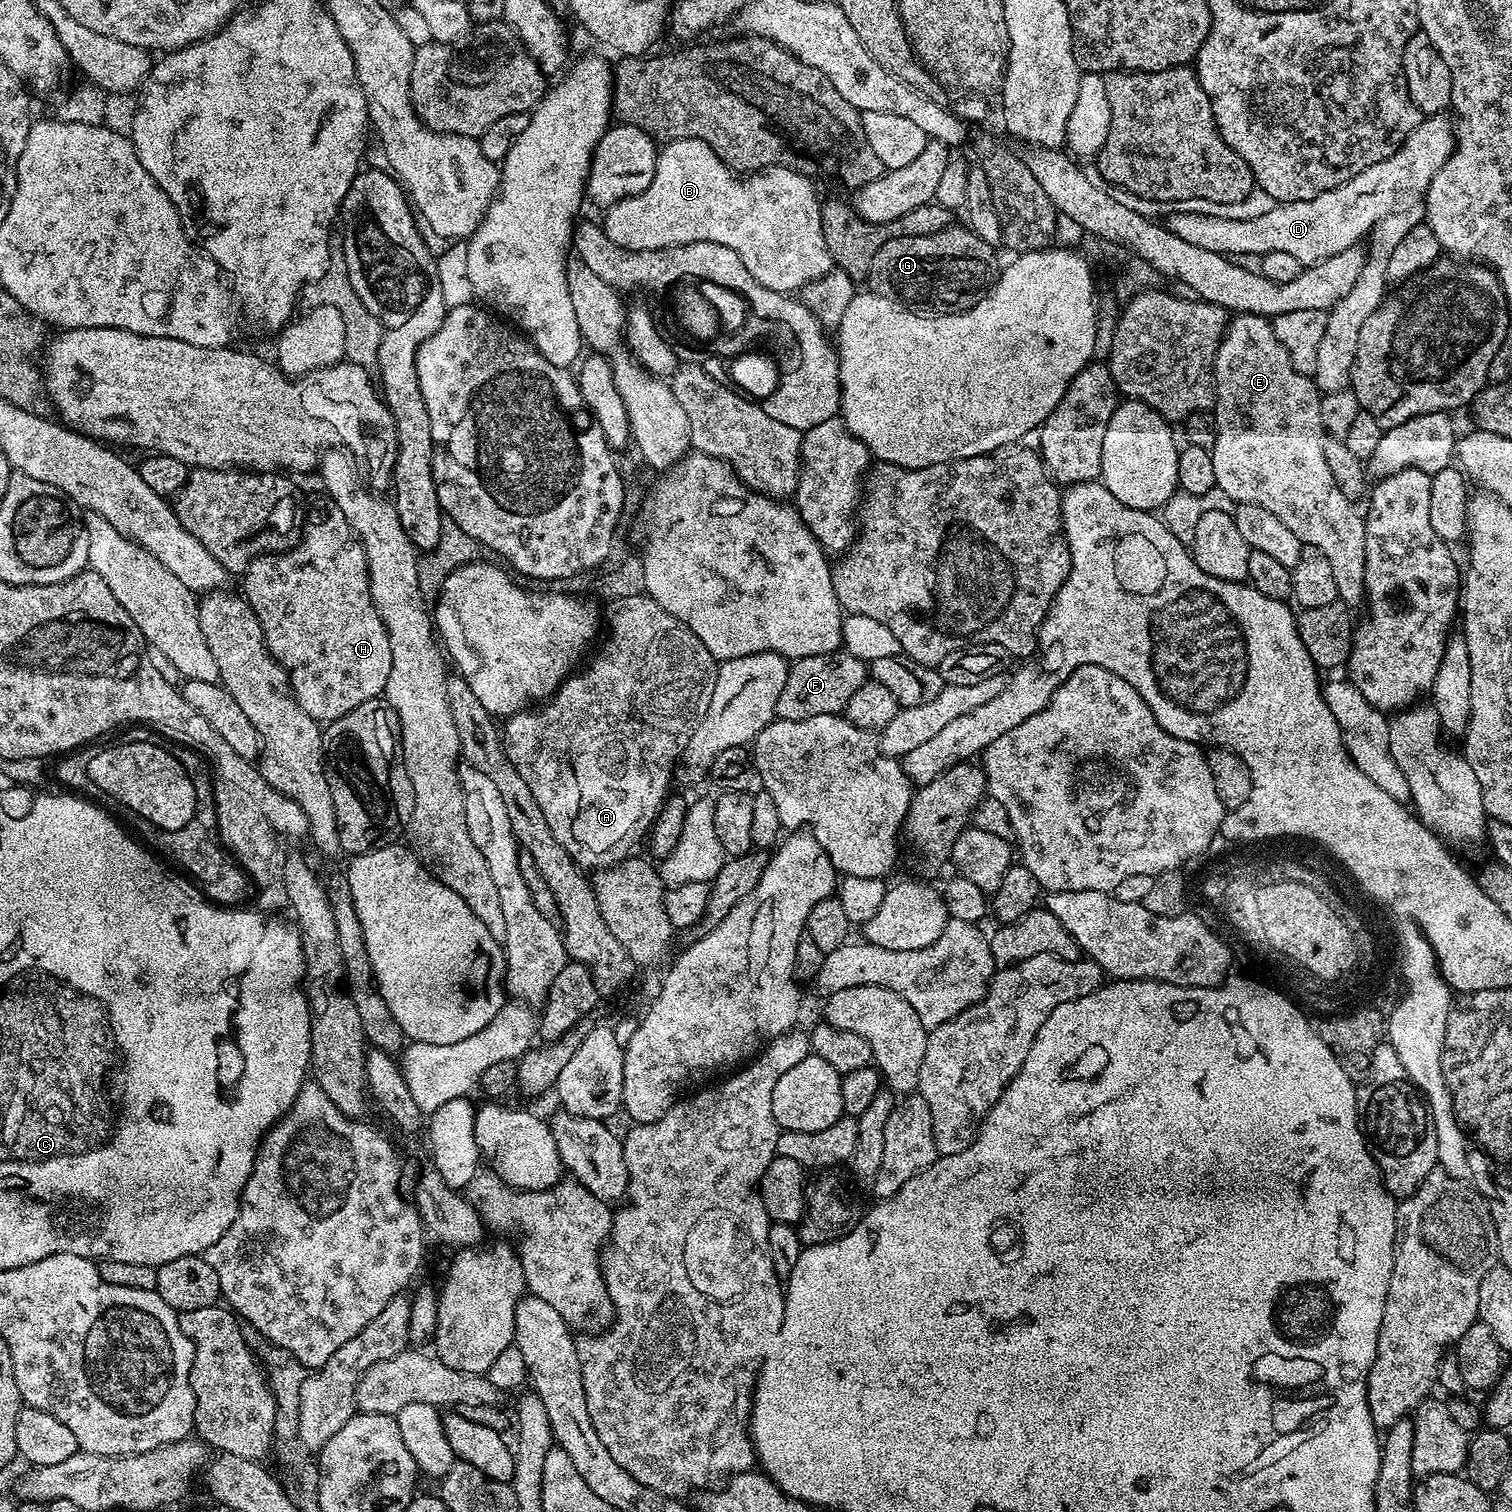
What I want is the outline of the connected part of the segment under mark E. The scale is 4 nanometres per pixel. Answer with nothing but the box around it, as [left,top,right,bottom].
[1211,312,1366,606]

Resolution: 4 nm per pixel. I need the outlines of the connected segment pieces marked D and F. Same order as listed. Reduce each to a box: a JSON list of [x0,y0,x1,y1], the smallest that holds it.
[[1166,115,1456,266],[776,650,869,720]]

